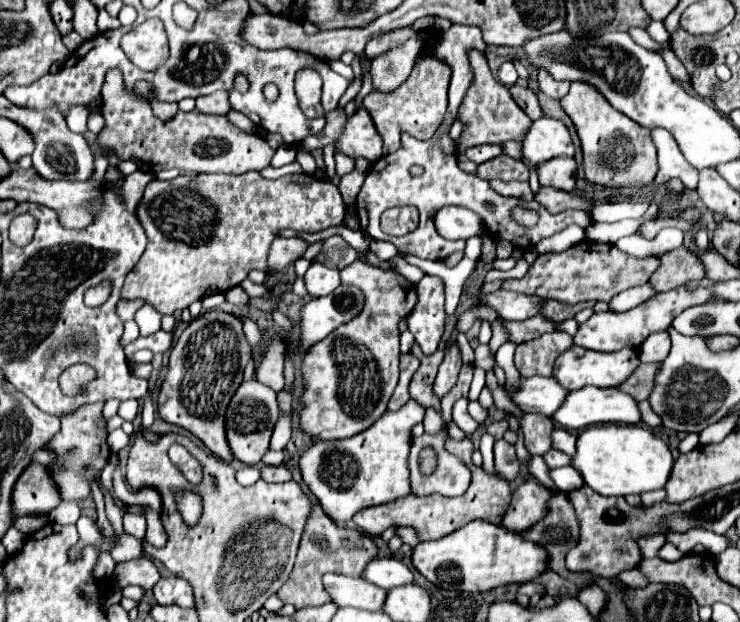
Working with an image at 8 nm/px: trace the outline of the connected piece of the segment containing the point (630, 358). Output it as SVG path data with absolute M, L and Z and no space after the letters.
M569 347L567 351L563 351L553 365L553 379L567 391L585 387L585 385L593 385L593 387L617 387L619 383L623 383L623 379L627 379L627 375L631 375L631 371L635 371L635 367L639 365L639 353L637 351L617 351L617 353L599 353L599 351L589 351L583 347Z

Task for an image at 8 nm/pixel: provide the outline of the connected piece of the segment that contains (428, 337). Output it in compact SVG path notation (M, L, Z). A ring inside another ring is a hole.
M425 275L417 283L417 305L407 317L408 330L419 343L425 355L435 353L445 329L445 291L443 281L433 275Z

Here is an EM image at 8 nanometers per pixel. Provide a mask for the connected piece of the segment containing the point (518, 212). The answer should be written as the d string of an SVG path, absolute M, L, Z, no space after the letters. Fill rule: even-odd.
M515 209L513 217L521 223L521 225L535 225L537 223L537 213L535 211L525 211L525 209Z

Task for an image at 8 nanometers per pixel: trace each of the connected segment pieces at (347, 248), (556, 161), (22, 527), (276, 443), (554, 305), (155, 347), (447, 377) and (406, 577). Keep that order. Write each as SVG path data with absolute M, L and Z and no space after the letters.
M331 237L331 239L327 239L327 241L323 243L323 247L321 247L321 253L319 253L313 261L323 263L323 265L327 265L327 267L331 267L331 269L337 269L337 271L341 271L343 267L351 265L353 261L363 261L363 263L373 265L373 267L379 267L379 269L383 269L383 271L393 271L391 263L379 259L371 249L369 249L367 253L359 253L359 251L353 249L347 241L343 241L341 237Z
M553 157L537 165L537 177L541 187L555 187L561 191L575 189L577 163L571 157Z
M41 515L41 517L19 517L13 527L17 527L19 531L23 531L25 535L33 533L33 531L39 531L43 525L47 525L47 515Z
M281 413L271 437L271 449L277 449L277 451L285 449L287 441L291 439L291 425L293 425L293 413Z
M547 299L547 301L543 303L541 315L543 315L545 319L553 321L553 323L559 323L559 321L571 319L577 311L587 309L587 307L593 307L593 303L587 301L587 303L579 303L579 305L563 305L563 303L559 303L559 301L551 301L551 299Z
M157 331L149 337L137 337L133 343L127 345L127 355L131 355L133 351L139 351L139 349L151 349L153 353L165 353L169 351L173 345L173 333L167 333L167 331Z
M451 343L449 349L445 351L443 363L439 365L439 373L437 373L437 379L433 385L433 389L439 397L443 397L455 385L459 369L461 369L461 351L459 351L457 343Z
M373 559L371 563L367 563L367 567L363 569L361 575L365 581L383 587L383 589L391 589L391 587L399 587L403 583L411 583L413 581L413 573L397 559Z

